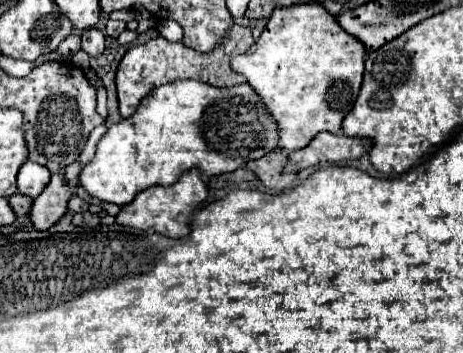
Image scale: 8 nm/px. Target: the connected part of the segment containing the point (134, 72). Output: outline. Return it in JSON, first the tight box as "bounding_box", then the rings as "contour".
{"bounding_box":[116,24,254,118],"contour":[[[234,24],[228,32],[226,32],[226,42],[218,44],[214,50],[210,52],[196,52],[192,48],[188,48],[184,42],[170,42],[162,36],[152,38],[146,44],[138,44],[132,46],[126,56],[122,58],[118,72],[116,72],[116,86],[118,86],[118,102],[120,102],[120,114],[122,118],[128,118],[136,112],[140,100],[154,88],[174,82],[174,80],[182,80],[182,78],[194,78],[200,82],[206,82],[210,86],[216,88],[228,88],[228,86],[236,86],[236,84],[244,84],[244,78],[238,76],[236,72],[230,70],[230,60],[238,54],[244,54],[250,46],[252,46],[254,38],[250,28]]]}

